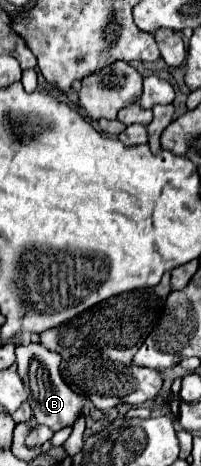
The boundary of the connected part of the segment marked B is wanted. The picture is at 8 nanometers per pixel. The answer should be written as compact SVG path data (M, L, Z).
M24 344L16 348L16 364L18 364L18 374L26 386L28 392L28 404L32 406L34 420L40 426L48 426L52 432L58 432L66 426L72 426L76 418L82 414L82 398L74 394L66 382L60 376L60 366L62 358L56 352L46 350L40 344Z

